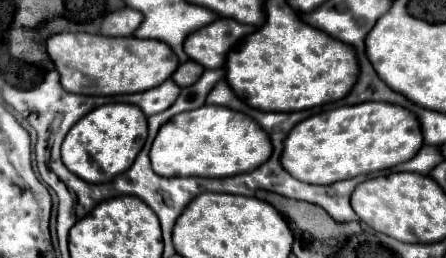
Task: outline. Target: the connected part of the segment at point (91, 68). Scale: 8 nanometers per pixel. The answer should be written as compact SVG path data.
M63 32L47 38L47 54L61 74L61 86L67 92L87 96L143 92L171 78L171 74L179 66L175 52L167 44L163 44L161 40L141 40L135 36L109 38L101 34Z

